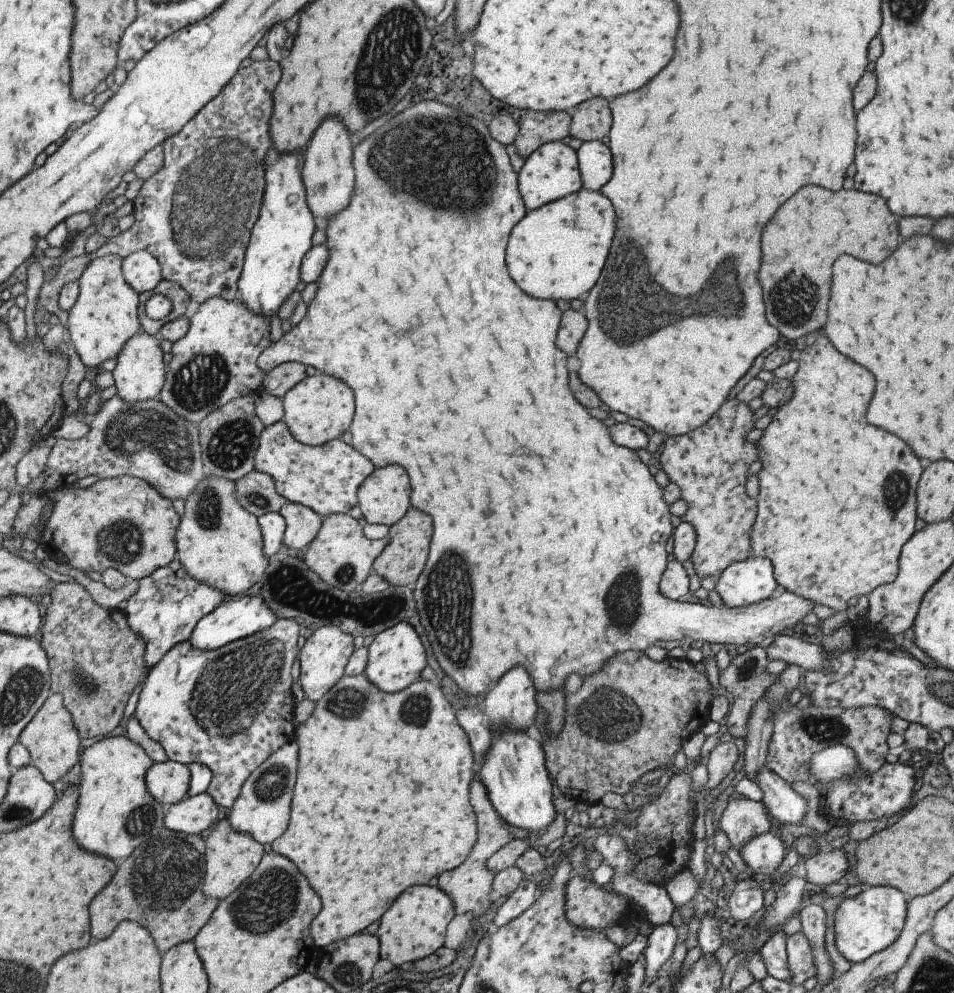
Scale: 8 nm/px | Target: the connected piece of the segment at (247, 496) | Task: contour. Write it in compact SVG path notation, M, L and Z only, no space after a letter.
M257 470L234 481L237 502L256 517L266 512L277 513L286 503L274 487L273 479Z

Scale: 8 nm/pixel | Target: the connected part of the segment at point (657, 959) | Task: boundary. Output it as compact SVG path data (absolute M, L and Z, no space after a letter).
M670 922L653 927L648 934L646 947L642 950L644 960L644 977L653 976L657 969L671 956L677 932Z

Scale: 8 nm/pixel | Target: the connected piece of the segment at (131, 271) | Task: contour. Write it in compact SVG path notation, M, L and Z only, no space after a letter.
M136 249L122 258L124 281L136 292L151 290L161 279L158 260L146 250Z

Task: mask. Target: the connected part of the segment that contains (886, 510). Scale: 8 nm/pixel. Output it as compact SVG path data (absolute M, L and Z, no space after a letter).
M819 336L811 346L800 350L797 364L796 371L789 379L791 386L793 386L791 398L783 406L779 406L775 410L771 422L765 426L760 438L754 442L757 451L756 460L759 460L761 468L756 473L756 513L753 519L752 531L750 532L749 552L769 560L772 564L772 575L776 584L783 586L787 592L809 599L813 604L823 604L833 609L833 614L820 622L820 639L821 636L831 635L837 627L843 624L844 620L849 618L846 612L848 608L846 602L849 598L869 594L874 588L890 583L896 577L900 548L915 532L913 523L916 519L916 496L913 496L913 492L915 492L917 479L922 468L919 466L919 460L913 456L913 452L909 452L907 444L903 444L897 436L893 436L889 432L883 432L883 430L879 430L875 426L869 426L865 422L865 408L867 408L867 402L869 402L871 394L873 394L873 376L865 368L861 368L861 366L853 364L849 358L841 356L829 344L829 340L825 336Z

